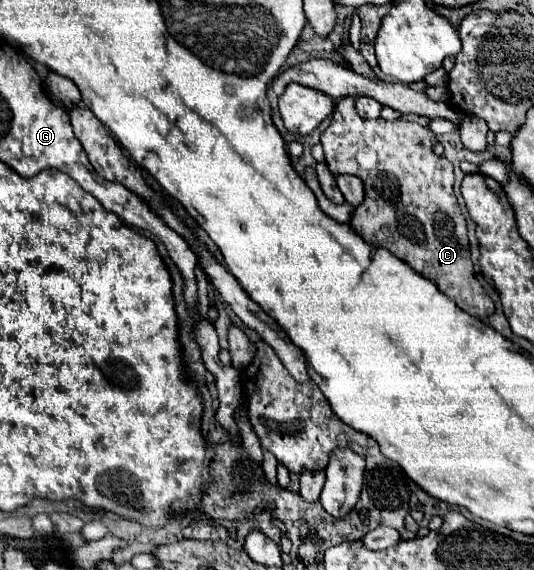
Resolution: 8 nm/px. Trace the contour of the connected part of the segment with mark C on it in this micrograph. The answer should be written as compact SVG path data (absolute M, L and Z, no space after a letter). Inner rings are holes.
M352 96L338 98L334 114L330 118L330 126L322 132L322 148L330 172L334 176L338 174L358 176L362 178L364 184L364 192L366 192L364 202L354 210L350 226L364 238L364 242L390 250L408 266L412 266L416 272L436 282L440 292L452 298L464 312L468 312L474 318L484 318L494 312L494 302L490 300L490 296L474 276L470 250L468 250L466 220L462 220L462 212L452 190L454 186L452 164L444 156L434 154L434 144L436 144L436 136L428 128L420 126L418 122L408 122L402 118L394 122L388 122L384 118L362 120L356 114L356 98ZM362 148L374 148L378 156L378 164L374 166L374 170L362 170L358 166L356 152L360 152Z

